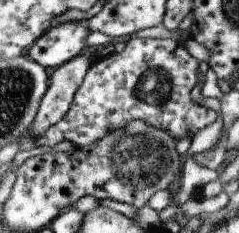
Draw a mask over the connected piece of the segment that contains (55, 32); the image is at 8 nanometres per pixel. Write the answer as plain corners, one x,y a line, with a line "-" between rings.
70,21
50,28
33,43
27,55
44,69
68,63
86,47
86,39
90,35
86,21

